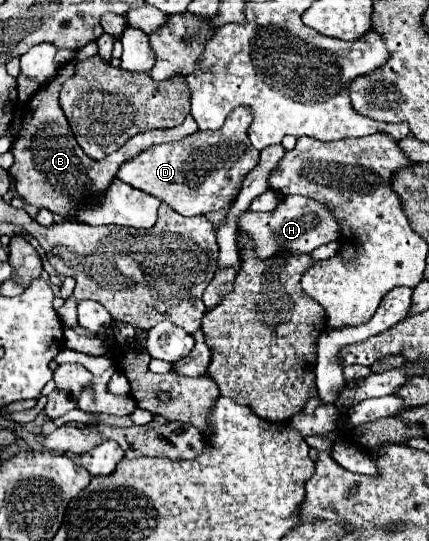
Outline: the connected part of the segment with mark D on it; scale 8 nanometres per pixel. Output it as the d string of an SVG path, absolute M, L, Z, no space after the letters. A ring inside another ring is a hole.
M237 107L233 109L231 117L225 119L221 129L197 131L189 135L189 139L149 147L139 157L123 163L123 167L117 171L117 177L131 187L159 197L163 203L169 203L177 213L185 217L207 215L209 211L225 209L235 201L245 175L259 161L259 151L251 147L247 135L251 123L253 111L249 107ZM187 179L197 181L193 183Z

